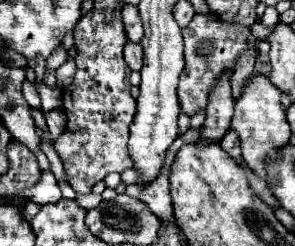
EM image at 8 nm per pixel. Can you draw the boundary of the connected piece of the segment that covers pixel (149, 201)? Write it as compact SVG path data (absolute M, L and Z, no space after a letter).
M167 157L167 165L163 173L145 189L137 185L127 185L125 193L135 199L143 199L143 203L159 217L159 219L171 219L173 207L171 207L171 195L169 195L169 175L171 175L171 163L173 159Z

